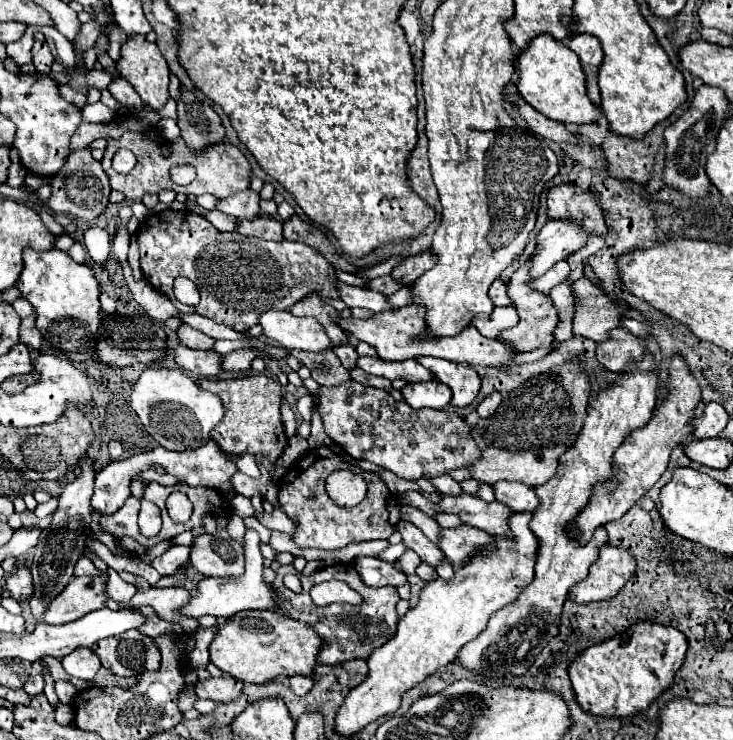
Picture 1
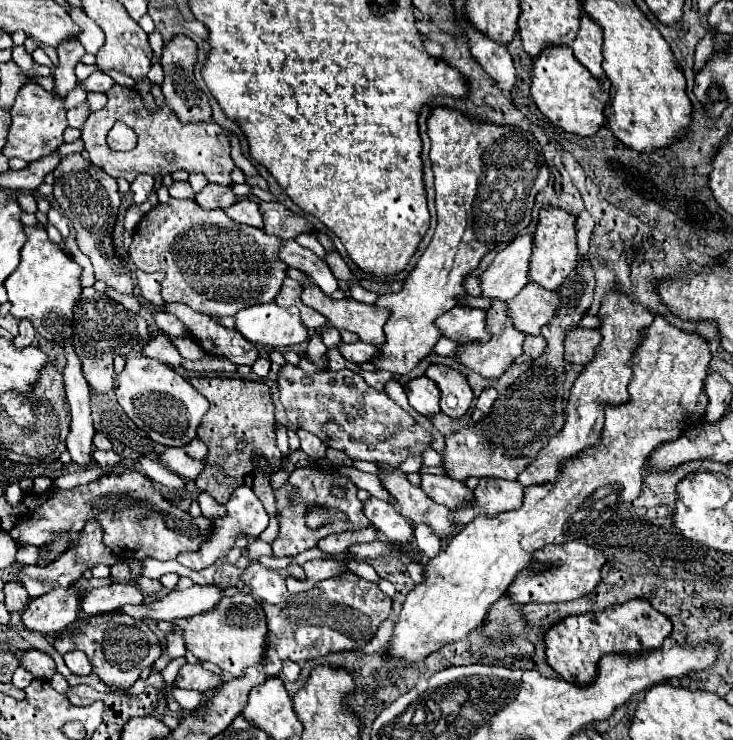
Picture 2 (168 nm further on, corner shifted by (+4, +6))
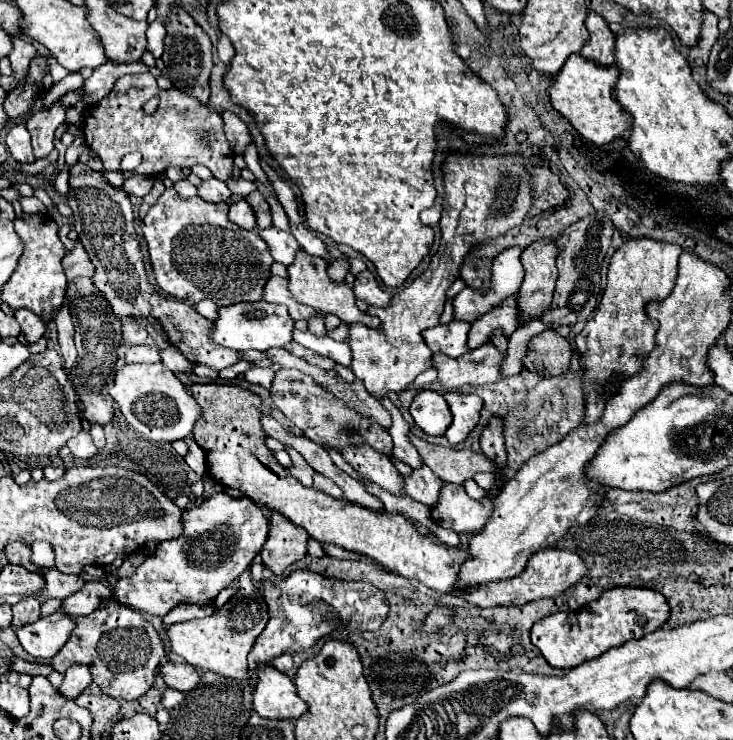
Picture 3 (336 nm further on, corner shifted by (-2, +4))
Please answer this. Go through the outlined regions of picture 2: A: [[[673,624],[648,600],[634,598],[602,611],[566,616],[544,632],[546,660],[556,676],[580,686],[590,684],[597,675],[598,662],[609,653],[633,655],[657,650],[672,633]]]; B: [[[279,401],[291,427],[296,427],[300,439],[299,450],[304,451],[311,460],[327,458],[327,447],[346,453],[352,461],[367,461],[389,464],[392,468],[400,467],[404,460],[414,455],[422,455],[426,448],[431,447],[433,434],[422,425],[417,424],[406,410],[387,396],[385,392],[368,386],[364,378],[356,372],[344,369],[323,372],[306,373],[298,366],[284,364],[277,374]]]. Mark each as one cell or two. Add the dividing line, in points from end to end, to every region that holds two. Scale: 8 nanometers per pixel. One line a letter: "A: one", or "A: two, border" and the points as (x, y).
A: one
B: two, border (298, 429), (306, 429), (313, 433), (326, 447)

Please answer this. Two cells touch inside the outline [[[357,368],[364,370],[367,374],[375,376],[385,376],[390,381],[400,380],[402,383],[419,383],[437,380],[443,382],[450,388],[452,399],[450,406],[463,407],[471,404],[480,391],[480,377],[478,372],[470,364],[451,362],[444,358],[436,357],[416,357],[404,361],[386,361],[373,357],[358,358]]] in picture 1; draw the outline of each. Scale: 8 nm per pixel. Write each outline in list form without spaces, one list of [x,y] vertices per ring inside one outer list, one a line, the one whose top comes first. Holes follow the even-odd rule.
[[[369,356],[359,357],[357,368],[367,374],[385,376],[393,382],[400,380],[402,383],[419,383],[437,380],[431,370],[427,370],[416,359],[386,361]]]
[[[416,357],[419,364],[431,370],[438,381],[450,388],[450,406],[463,407],[471,404],[480,391],[480,377],[470,364],[451,362],[444,358]]]

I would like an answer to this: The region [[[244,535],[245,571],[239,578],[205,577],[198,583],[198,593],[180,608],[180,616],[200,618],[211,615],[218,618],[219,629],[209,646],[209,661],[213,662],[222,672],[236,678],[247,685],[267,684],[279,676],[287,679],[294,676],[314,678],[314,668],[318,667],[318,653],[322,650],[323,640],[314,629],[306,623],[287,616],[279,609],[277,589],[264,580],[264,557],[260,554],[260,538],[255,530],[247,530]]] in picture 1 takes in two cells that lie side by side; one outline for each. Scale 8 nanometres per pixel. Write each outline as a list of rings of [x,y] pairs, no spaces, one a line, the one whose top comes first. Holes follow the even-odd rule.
[[[247,530],[244,535],[245,571],[239,578],[205,577],[198,583],[198,593],[180,608],[180,616],[200,618],[211,615],[218,618],[218,622],[226,622],[234,614],[244,610],[272,610],[279,611],[277,589],[273,584],[264,580],[264,557],[260,554],[260,538],[255,530]]]
[[[244,610],[226,622],[220,622],[218,633],[209,646],[209,661],[231,678],[247,685],[267,684],[279,676],[314,678],[322,643],[314,629],[281,610]]]

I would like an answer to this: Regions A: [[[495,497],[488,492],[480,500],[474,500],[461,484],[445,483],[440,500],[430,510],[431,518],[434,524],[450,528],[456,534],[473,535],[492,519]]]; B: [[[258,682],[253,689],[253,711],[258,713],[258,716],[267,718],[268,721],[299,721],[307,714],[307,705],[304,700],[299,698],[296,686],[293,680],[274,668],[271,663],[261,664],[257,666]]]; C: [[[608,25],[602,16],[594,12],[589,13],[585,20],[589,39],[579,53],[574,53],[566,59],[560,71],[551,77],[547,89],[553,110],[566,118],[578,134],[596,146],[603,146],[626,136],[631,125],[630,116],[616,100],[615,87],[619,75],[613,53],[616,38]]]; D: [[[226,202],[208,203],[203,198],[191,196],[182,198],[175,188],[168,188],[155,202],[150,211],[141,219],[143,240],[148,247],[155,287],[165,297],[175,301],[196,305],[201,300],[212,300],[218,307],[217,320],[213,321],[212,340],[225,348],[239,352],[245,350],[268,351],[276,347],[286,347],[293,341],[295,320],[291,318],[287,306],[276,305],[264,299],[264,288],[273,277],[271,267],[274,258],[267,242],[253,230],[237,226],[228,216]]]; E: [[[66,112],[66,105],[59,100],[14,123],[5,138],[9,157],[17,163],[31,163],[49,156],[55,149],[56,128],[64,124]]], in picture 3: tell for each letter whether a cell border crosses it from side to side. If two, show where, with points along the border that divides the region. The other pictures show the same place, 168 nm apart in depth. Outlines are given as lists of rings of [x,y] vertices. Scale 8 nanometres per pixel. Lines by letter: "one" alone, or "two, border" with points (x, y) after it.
A: one
B: one
C: two, border (579, 53), (594, 64), (602, 66), (614, 65)
D: two, border (263, 300), (241, 301), (237, 304), (225, 305), (219, 309)
E: two, border (24, 120), (25, 127), (29, 133), (33, 154), (36, 158)

